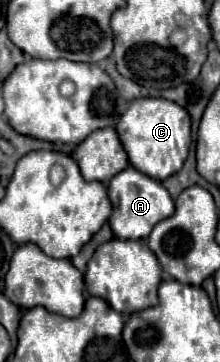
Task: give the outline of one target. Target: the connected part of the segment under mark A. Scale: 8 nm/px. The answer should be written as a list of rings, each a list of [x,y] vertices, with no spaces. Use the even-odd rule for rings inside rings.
[[[126,167],[124,171],[120,171],[120,175],[112,177],[108,195],[112,201],[112,215],[110,215],[108,223],[114,231],[114,237],[118,237],[118,239],[146,239],[148,231],[152,231],[152,227],[160,219],[166,219],[174,211],[174,201],[172,201],[170,193],[164,189],[164,185],[160,181],[136,171],[134,167]]]

